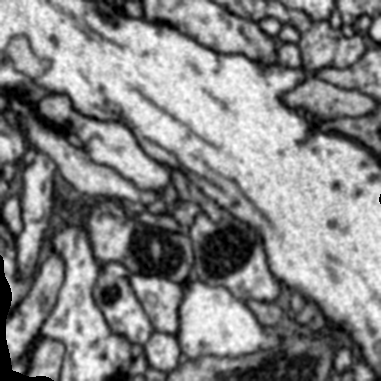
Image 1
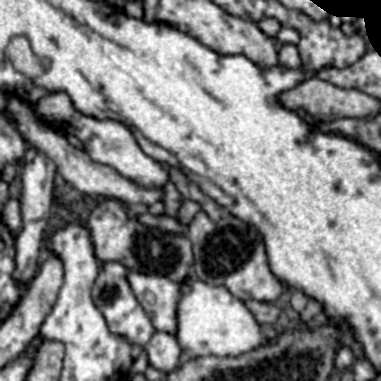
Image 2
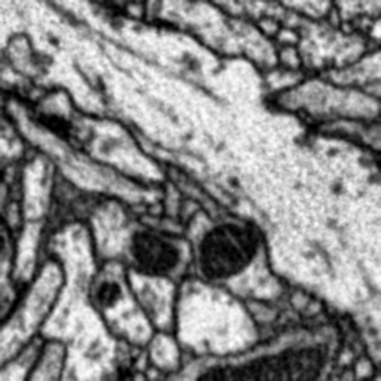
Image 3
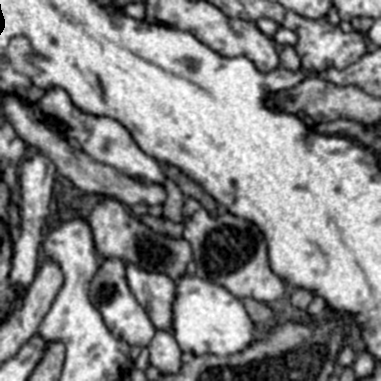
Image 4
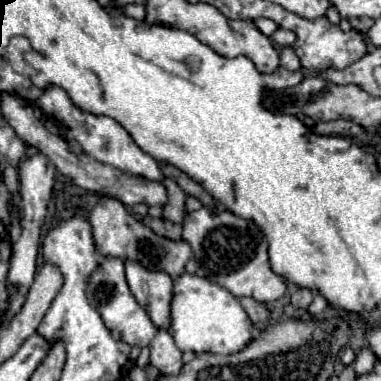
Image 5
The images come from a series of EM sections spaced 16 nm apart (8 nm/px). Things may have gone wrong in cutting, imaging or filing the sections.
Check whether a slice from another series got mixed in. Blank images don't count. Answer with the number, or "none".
none

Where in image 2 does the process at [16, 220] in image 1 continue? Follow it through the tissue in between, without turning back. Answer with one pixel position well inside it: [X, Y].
[12, 213]

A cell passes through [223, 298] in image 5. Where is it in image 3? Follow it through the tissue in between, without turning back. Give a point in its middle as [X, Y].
[209, 321]

